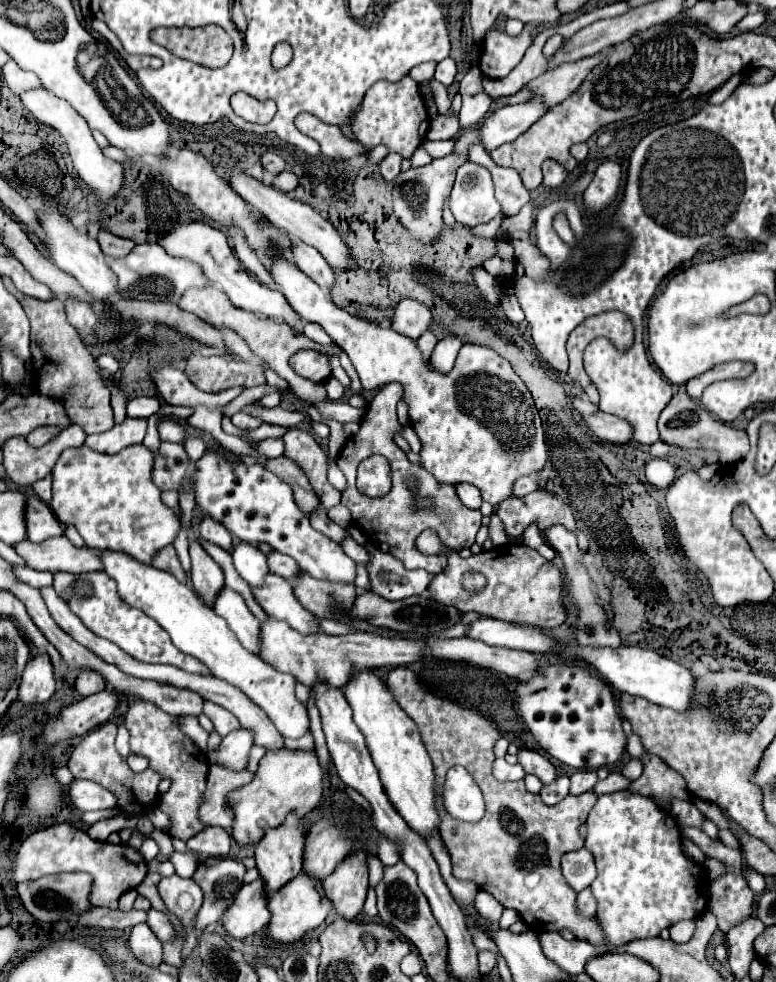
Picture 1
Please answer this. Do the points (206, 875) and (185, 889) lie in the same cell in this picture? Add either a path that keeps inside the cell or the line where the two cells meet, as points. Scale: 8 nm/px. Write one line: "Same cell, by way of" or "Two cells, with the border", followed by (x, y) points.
Two cells, with the border (194, 879), (202, 888), (203, 899), (202, 906), (196, 915), (194, 923), (192, 923), (192, 927), (195, 927), (200, 933)

